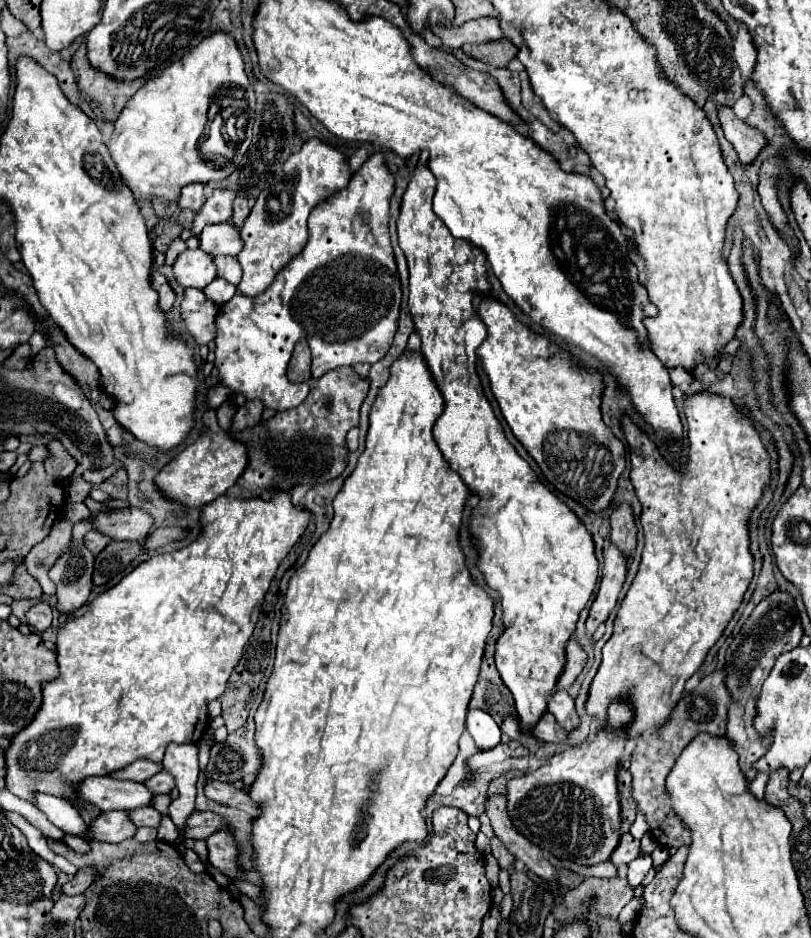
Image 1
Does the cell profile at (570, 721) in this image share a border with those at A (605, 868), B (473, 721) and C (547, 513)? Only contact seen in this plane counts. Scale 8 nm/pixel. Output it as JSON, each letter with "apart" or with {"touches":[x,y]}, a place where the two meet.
{"A":"apart","B":"apart","C":{"touches":[548,699]}}

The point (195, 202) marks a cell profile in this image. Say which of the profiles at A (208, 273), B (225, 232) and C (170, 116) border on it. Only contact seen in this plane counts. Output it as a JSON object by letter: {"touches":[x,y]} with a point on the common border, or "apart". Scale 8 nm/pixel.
{"A":"apart","B":"apart","C":{"touches":[189,184]}}

